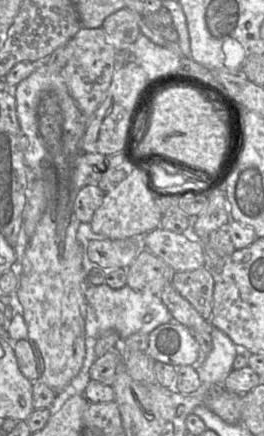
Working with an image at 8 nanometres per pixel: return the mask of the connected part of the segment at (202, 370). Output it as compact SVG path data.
M213 328L212 350L197 368L202 384L223 384L233 370L233 362L237 356L237 346L224 332Z

